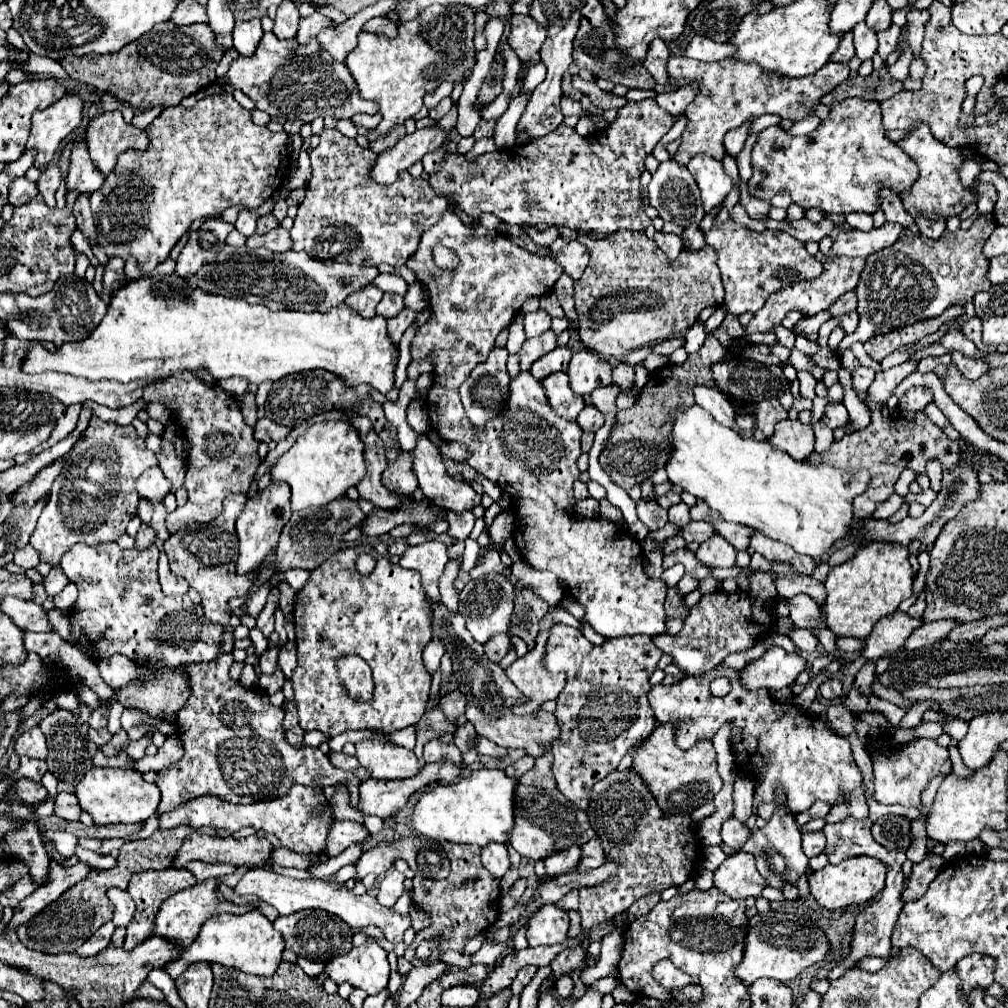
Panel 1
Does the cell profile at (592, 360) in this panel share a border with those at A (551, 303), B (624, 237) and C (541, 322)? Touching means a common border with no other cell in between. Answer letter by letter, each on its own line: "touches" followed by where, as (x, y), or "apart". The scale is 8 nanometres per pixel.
A: apart
B: touches (597, 353)
C: apart

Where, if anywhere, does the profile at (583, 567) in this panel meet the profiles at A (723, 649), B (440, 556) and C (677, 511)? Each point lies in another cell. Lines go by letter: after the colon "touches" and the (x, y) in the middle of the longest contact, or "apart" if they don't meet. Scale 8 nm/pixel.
A: touches (659, 634)
B: apart
C: apart

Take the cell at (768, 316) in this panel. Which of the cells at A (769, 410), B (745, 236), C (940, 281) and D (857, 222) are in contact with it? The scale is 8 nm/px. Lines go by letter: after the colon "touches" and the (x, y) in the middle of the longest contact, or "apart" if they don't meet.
A: apart
B: touches (789, 283)
C: touches (860, 273)
D: apart

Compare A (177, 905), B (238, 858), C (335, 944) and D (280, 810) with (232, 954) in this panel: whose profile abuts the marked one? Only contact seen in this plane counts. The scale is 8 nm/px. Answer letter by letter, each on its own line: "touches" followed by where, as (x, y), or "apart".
A: touches (215, 916)
B: apart
C: touches (280, 934)
D: apart

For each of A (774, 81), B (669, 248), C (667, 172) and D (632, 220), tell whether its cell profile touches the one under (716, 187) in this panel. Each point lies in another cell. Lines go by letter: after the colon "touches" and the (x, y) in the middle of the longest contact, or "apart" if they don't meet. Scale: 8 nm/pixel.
A: touches (704, 154)
B: apart
C: touches (698, 186)
D: apart

